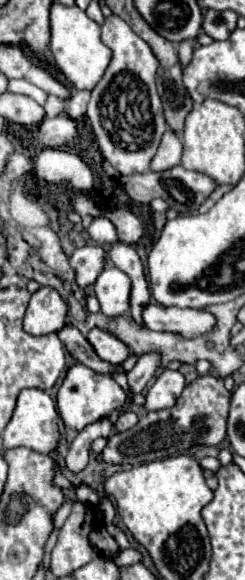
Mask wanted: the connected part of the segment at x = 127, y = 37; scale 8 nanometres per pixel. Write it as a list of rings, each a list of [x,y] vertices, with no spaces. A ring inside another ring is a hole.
[[[118,16],[106,18],[102,26],[102,42],[112,50],[110,66],[92,90],[88,102],[88,120],[100,144],[102,156],[122,174],[140,174],[150,168],[158,150],[160,138],[166,132],[162,100],[156,90],[158,60],[148,44],[132,32],[132,28]]]

